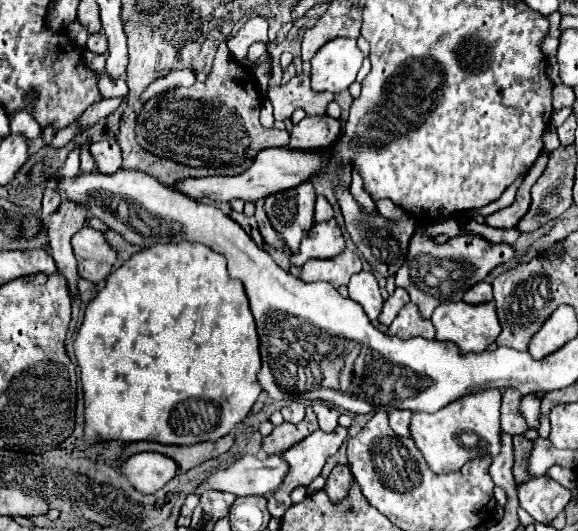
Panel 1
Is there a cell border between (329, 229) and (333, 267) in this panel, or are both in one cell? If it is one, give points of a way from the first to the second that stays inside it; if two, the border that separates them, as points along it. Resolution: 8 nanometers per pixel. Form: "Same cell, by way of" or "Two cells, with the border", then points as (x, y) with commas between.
Two cells, with the border (301, 268), (308, 260), (333, 258), (347, 248)

